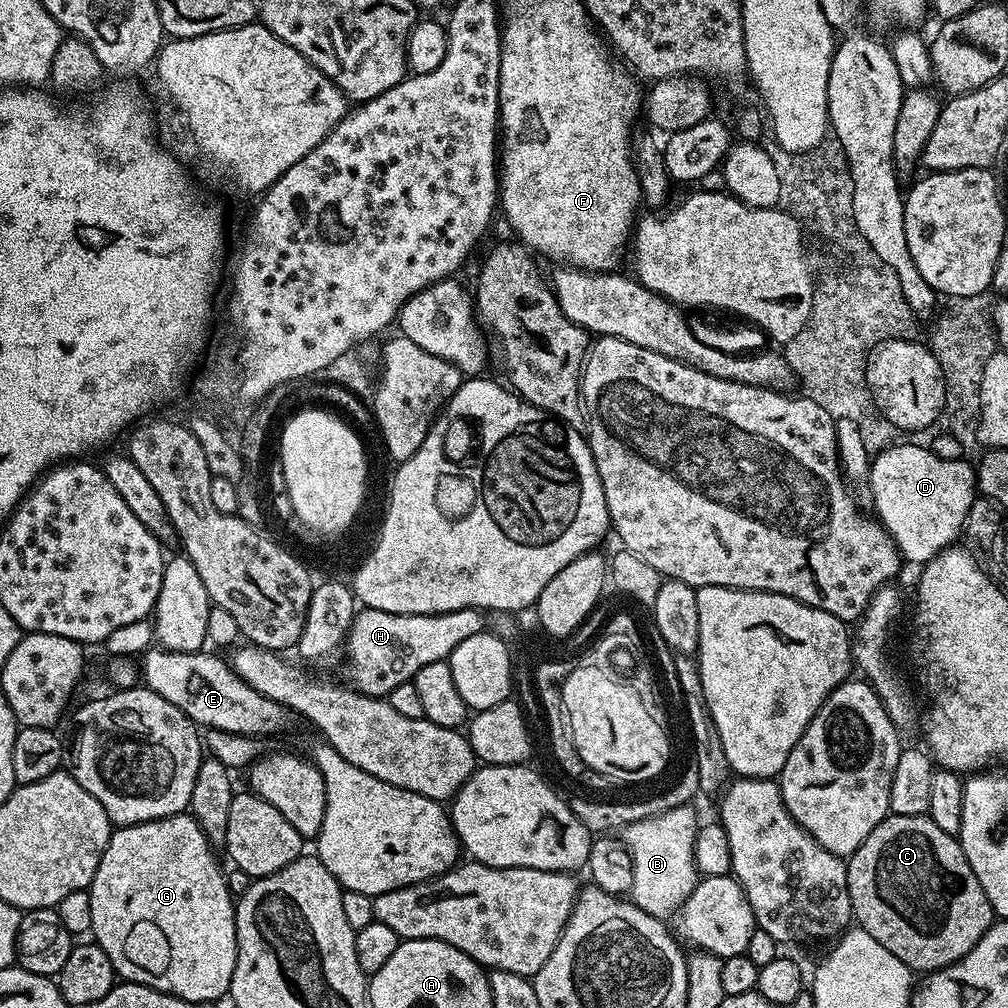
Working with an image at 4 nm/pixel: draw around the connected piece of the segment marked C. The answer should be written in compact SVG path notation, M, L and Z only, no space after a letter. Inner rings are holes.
M927 814L885 816L846 863L855 923L913 973L936 972L958 962L994 922L990 898L974 878L959 839L938 830Z

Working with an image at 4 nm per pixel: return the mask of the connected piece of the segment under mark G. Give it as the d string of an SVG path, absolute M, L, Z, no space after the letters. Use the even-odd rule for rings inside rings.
M190 814L167 816L161 820L147 820L141 824L126 824L113 831L87 891L90 894L91 935L94 937L95 943L99 944L102 950L106 950L116 975L121 981L127 982L129 985L150 986L159 992L165 992L190 1002L198 1002L201 1006L207 1005L207 1000L216 1000L219 996L227 997L229 995L236 965L236 906L232 891L228 888L225 869L223 867L220 869L215 855L217 856L217 853L208 843L206 834Z

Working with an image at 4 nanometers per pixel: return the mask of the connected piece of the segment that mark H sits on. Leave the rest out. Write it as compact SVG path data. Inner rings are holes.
M361 607L352 619L352 629L346 641L348 668L352 671L351 687L366 696L388 697L394 686L412 681L422 666L447 660L458 642L466 642L466 638L474 638L474 634L485 631L484 619L485 613L478 608L431 616L390 614L386 610Z

